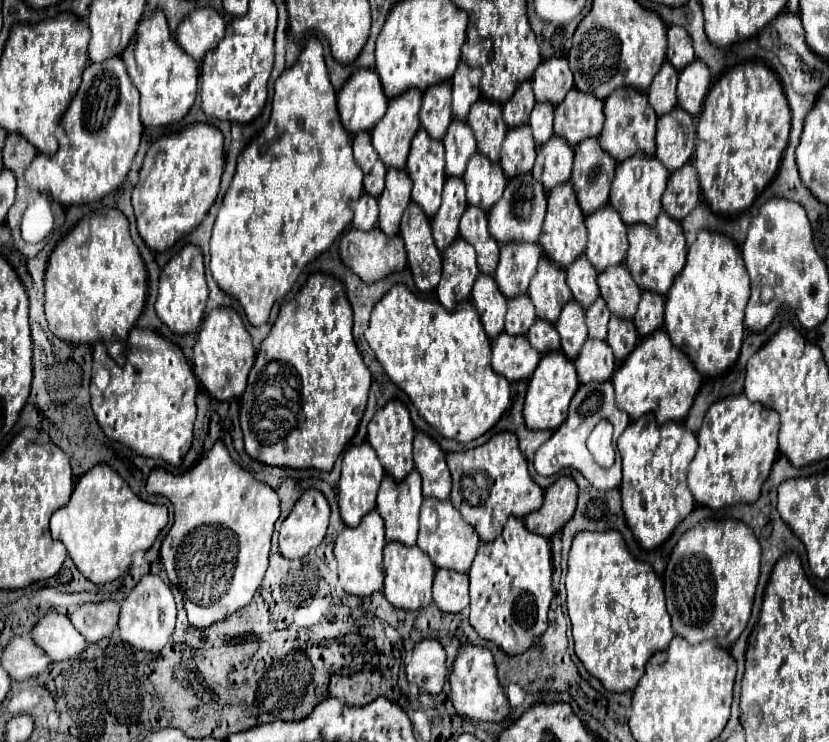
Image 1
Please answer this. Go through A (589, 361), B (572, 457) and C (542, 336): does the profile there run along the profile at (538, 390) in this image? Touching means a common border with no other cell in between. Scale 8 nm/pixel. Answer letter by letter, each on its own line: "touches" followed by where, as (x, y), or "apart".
A: touches (576, 372)
B: touches (568, 407)
C: touches (550, 351)

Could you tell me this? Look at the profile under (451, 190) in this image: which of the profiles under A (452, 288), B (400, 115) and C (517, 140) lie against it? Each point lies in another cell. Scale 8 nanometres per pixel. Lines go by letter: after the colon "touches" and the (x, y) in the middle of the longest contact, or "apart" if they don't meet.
A: touches (450, 243)
B: apart
C: apart

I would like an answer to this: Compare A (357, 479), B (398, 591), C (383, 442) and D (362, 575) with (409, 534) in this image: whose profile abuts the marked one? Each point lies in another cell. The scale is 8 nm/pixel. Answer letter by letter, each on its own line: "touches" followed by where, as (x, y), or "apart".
A: touches (377, 491)
B: touches (401, 543)
C: touches (400, 479)
D: touches (383, 523)

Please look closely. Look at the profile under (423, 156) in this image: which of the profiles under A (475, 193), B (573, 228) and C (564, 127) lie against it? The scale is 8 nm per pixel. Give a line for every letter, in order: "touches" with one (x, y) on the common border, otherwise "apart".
A: apart
B: apart
C: apart

